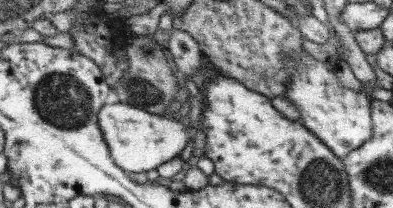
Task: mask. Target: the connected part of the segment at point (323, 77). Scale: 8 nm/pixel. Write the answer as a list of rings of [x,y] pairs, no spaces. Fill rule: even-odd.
[[[295,52],[289,55],[299,63],[299,70],[287,86],[284,97],[299,110],[299,120],[303,125],[307,125],[317,137],[327,143],[335,155],[342,158],[371,140],[374,134],[371,98],[365,92],[355,92],[341,86],[341,80],[337,76],[337,71],[341,68],[334,63],[315,60],[307,52],[301,56]]]

